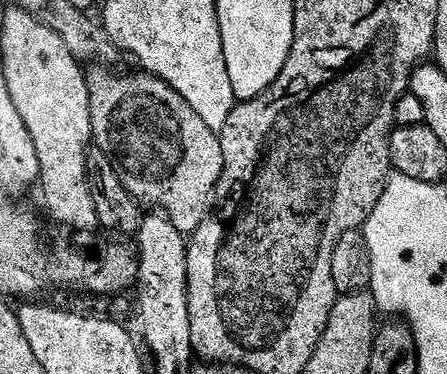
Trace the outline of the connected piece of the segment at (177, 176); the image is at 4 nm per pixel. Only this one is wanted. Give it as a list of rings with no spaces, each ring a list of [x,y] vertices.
[[[95,67],[92,68],[93,71],[91,73],[88,72],[86,74],[87,78],[87,86],[89,87],[89,115],[91,116],[91,140],[93,142],[94,148],[99,149],[103,152],[103,154],[107,157],[107,161],[109,163],[113,163],[113,171],[117,171],[117,175],[121,179],[121,183],[125,187],[125,191],[129,191],[129,195],[133,197],[133,199],[139,202],[140,206],[146,207],[148,205],[148,210],[158,211],[163,214],[164,217],[168,217],[170,221],[173,223],[173,227],[177,229],[177,231],[184,235],[190,235],[197,231],[197,227],[201,227],[201,223],[203,220],[207,218],[207,214],[213,204],[213,198],[215,197],[215,189],[219,186],[219,180],[221,179],[221,171],[223,170],[223,152],[221,151],[221,143],[219,142],[220,134],[216,132],[214,129],[210,129],[209,127],[205,127],[205,121],[201,119],[199,115],[197,115],[197,111],[193,111],[193,107],[189,107],[189,103],[185,103],[185,99],[181,99],[181,95],[177,95],[177,91],[173,91],[173,87],[169,87],[169,83],[165,83],[159,77],[153,77],[150,73],[146,71],[134,71],[135,73],[131,73],[128,77],[122,77],[121,74],[115,73],[119,71],[112,71],[107,67]]]

